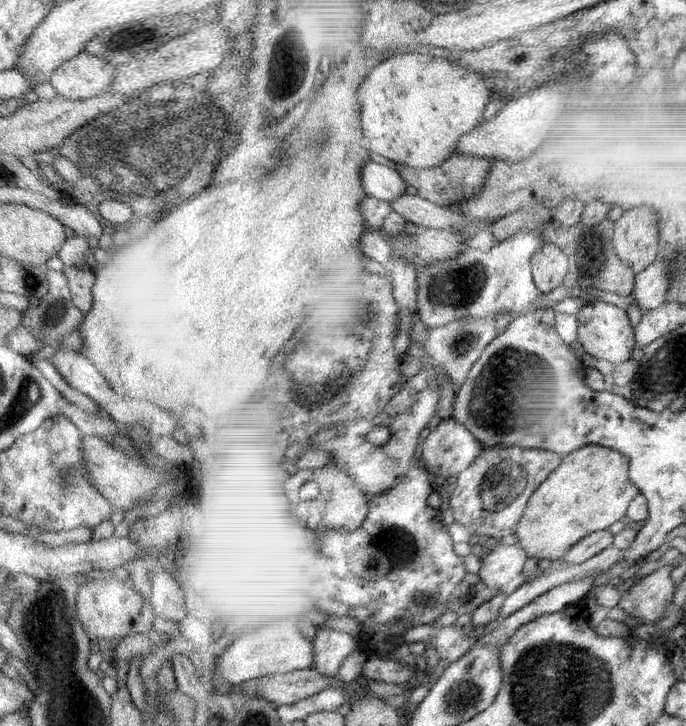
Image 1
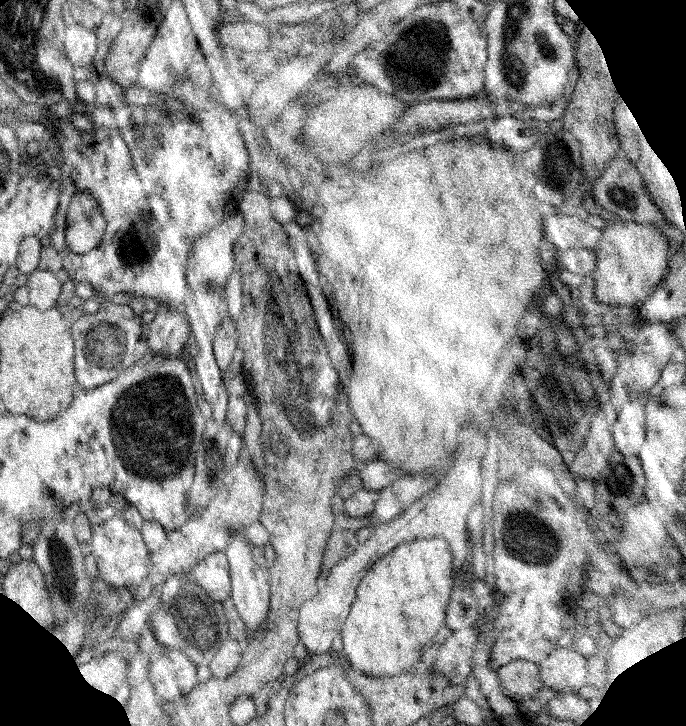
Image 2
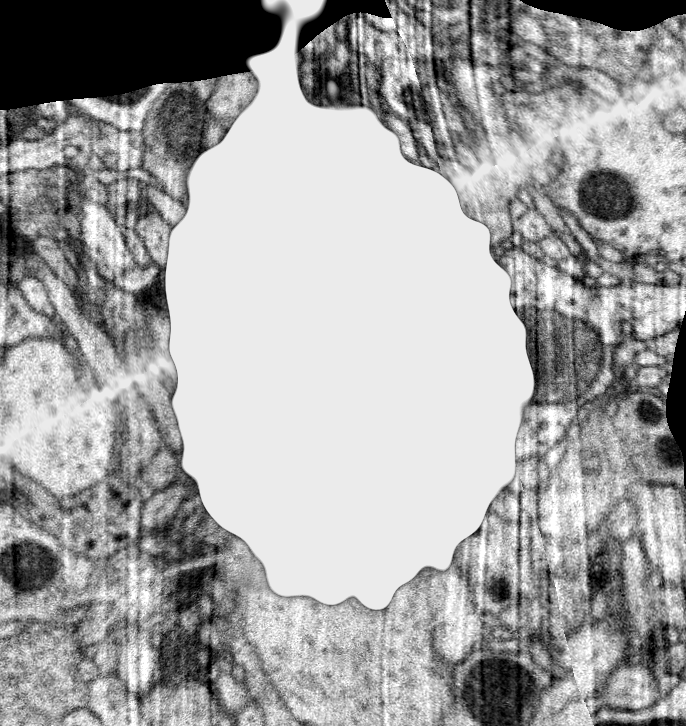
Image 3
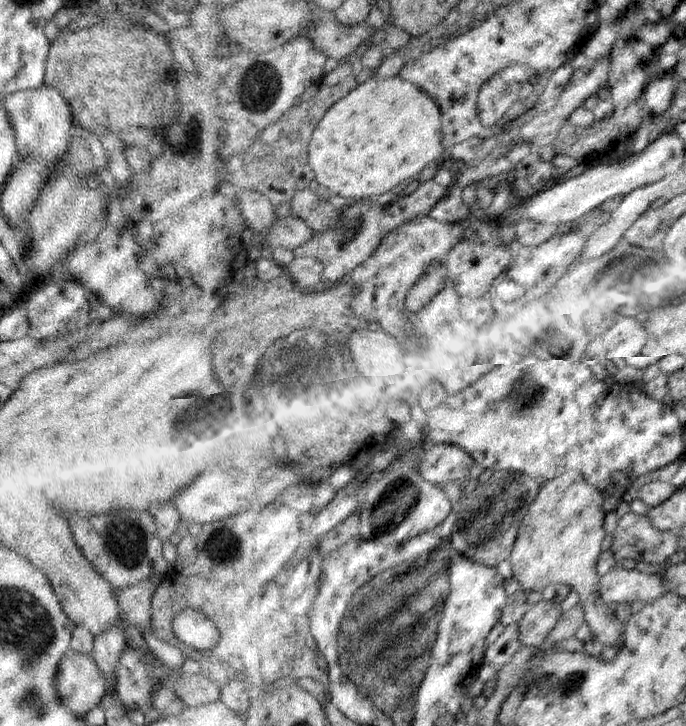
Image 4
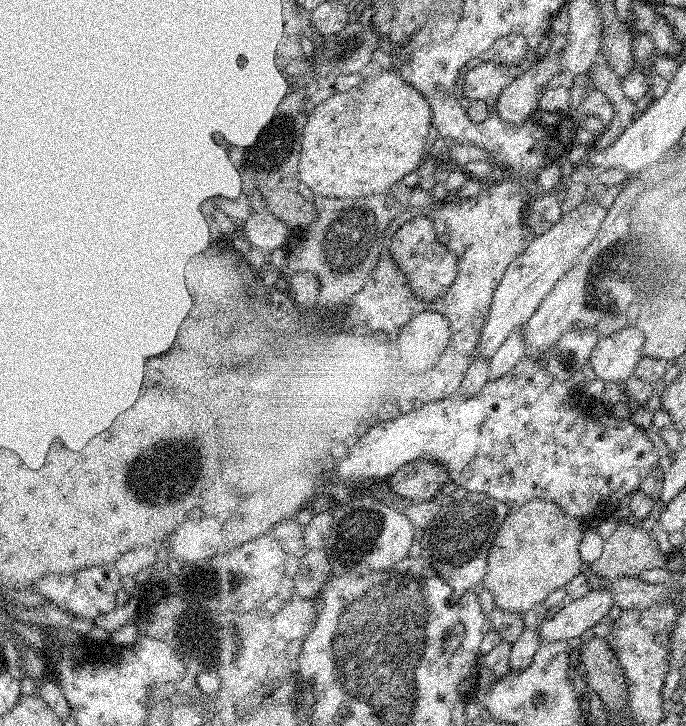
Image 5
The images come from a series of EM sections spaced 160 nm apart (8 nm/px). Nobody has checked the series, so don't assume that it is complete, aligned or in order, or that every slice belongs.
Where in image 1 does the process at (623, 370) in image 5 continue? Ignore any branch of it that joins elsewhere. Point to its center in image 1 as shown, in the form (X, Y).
(605, 331)

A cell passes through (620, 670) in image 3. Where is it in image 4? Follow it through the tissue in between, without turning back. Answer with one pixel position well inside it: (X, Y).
(78, 685)

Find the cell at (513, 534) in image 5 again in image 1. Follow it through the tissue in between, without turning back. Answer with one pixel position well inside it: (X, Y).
(588, 494)

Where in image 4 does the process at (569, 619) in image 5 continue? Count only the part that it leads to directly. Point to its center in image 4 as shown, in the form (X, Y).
(625, 584)

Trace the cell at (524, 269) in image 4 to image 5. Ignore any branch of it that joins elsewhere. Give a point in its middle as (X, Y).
(528, 282)

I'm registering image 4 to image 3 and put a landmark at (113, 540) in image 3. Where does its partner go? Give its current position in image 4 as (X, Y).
(259, 184)

